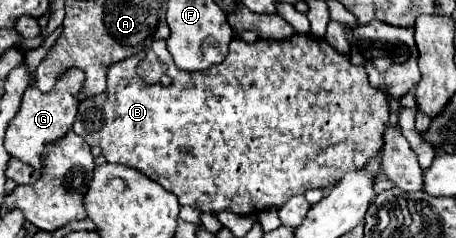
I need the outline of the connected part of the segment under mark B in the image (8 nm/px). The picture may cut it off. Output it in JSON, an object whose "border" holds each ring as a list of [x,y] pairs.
{"border":[[[296,34],[290,36],[288,40],[256,40],[252,44],[240,40],[240,38],[232,38],[230,42],[230,52],[226,56],[226,60],[218,66],[212,66],[208,70],[202,72],[184,72],[178,70],[166,50],[166,42],[158,40],[154,42],[154,46],[158,46],[158,58],[160,62],[164,62],[168,66],[168,76],[172,78],[170,86],[162,86],[162,84],[146,84],[138,74],[136,74],[136,66],[138,66],[138,56],[126,58],[124,62],[112,64],[108,68],[108,88],[104,94],[86,98],[80,102],[78,108],[78,116],[74,120],[72,130],[82,136],[90,146],[100,146],[102,148],[102,156],[108,162],[114,164],[126,164],[132,168],[138,168],[140,172],[144,172],[148,178],[156,180],[158,184],[162,184],[166,190],[174,192],[178,196],[180,206],[194,206],[200,212],[210,212],[210,214],[218,214],[224,210],[230,210],[234,214],[246,216],[246,214],[260,214],[262,210],[268,208],[280,208],[282,204],[286,204],[286,200],[290,200],[290,196],[298,196],[304,194],[310,188],[326,188],[330,184],[336,184],[346,172],[354,172],[354,170],[362,170],[364,164],[372,158],[378,156],[378,152],[382,150],[382,134],[384,128],[388,124],[390,118],[390,106],[388,106],[388,96],[380,90],[380,88],[372,88],[366,76],[366,70],[362,66],[354,66],[350,64],[346,54],[336,52],[326,40],[316,40],[310,38],[306,34]]]}

